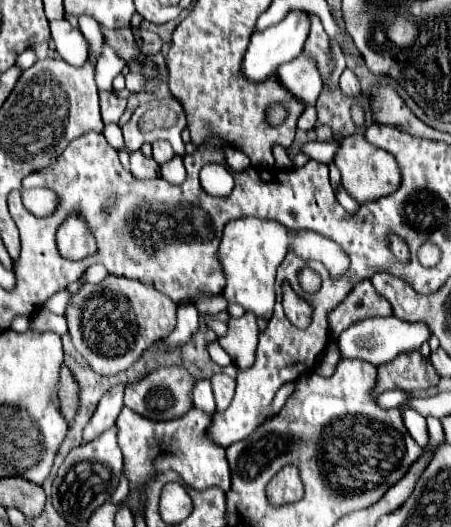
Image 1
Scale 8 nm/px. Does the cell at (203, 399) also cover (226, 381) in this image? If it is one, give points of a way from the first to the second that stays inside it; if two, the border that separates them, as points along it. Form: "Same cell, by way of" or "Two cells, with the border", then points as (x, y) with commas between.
Two cells, with the border (210, 379), (211, 387), (213, 387), (213, 395), (215, 398), (217, 411)

